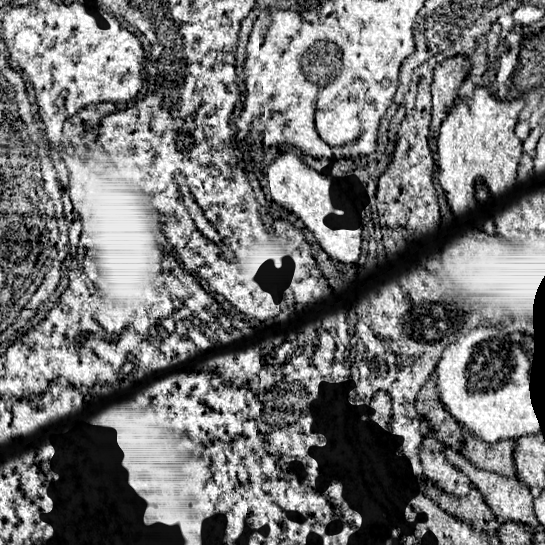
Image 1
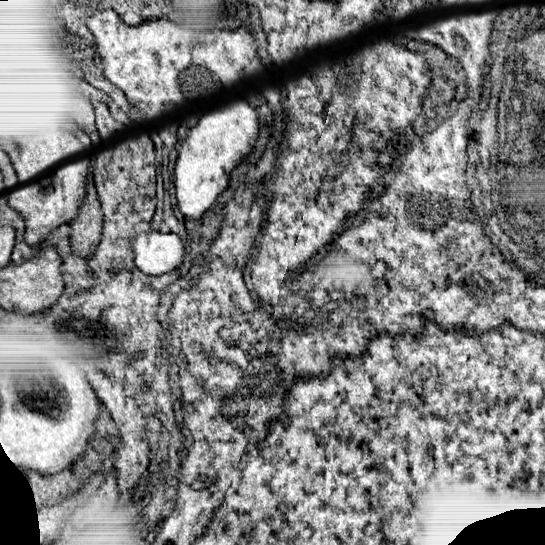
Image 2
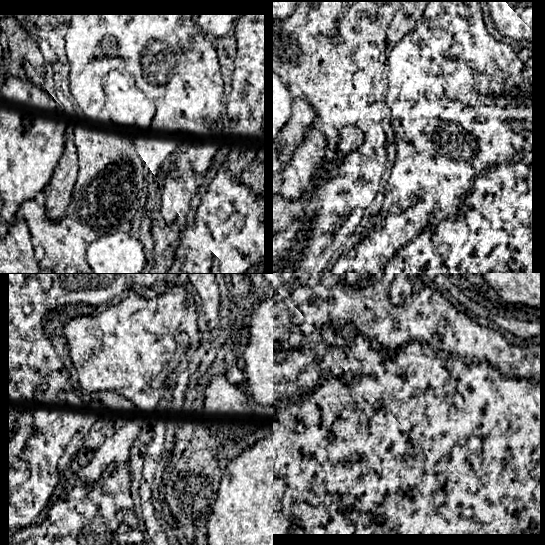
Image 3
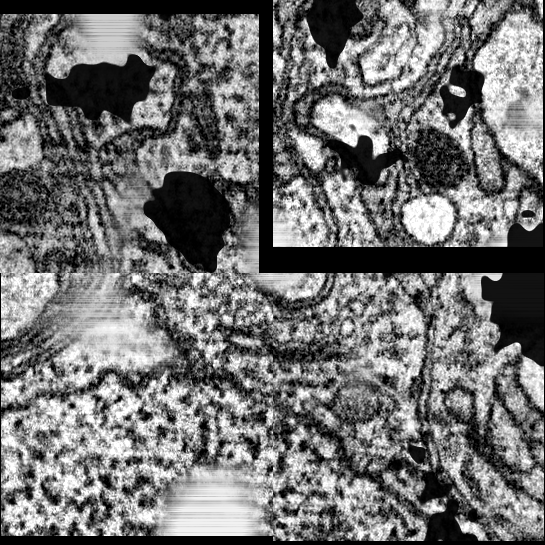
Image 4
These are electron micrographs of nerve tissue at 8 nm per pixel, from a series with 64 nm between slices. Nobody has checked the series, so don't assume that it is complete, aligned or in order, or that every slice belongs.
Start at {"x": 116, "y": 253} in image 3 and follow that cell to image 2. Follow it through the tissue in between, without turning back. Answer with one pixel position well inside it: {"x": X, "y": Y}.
{"x": 158, "y": 253}

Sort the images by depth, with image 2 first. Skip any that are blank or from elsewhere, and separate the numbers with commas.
2, 1, 4, 3

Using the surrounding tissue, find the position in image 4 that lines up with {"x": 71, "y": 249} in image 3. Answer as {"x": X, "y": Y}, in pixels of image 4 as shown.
{"x": 476, "y": 208}

